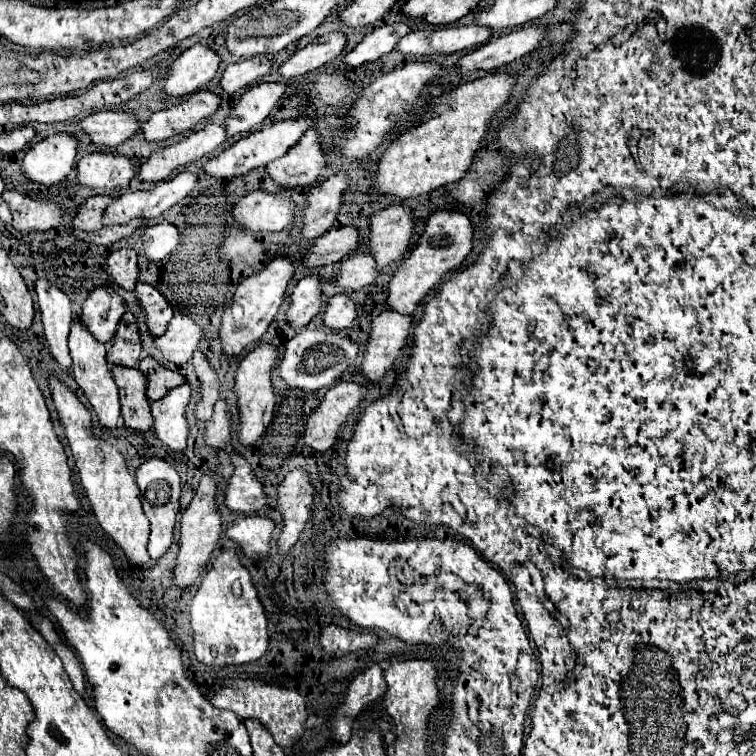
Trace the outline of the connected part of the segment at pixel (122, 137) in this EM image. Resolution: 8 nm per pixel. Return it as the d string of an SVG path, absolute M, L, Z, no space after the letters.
M103 110L89 114L85 120L79 122L79 126L91 136L95 144L119 146L139 130L139 120L133 112Z

